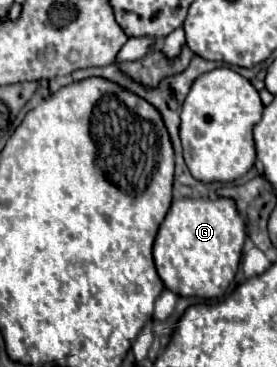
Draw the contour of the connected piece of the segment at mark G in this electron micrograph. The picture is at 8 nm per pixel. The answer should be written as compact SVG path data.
M181 198L175 200L159 226L153 258L165 288L177 296L221 298L235 278L245 242L245 224L229 198Z

